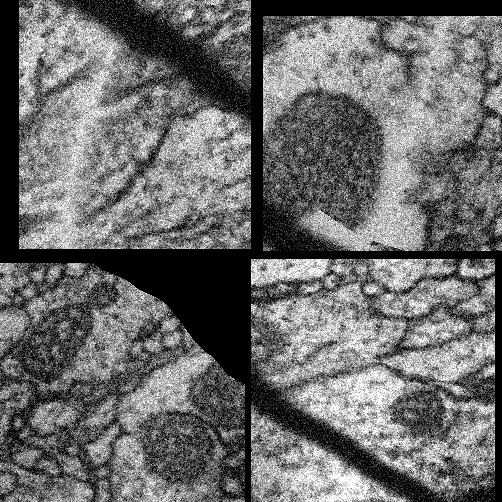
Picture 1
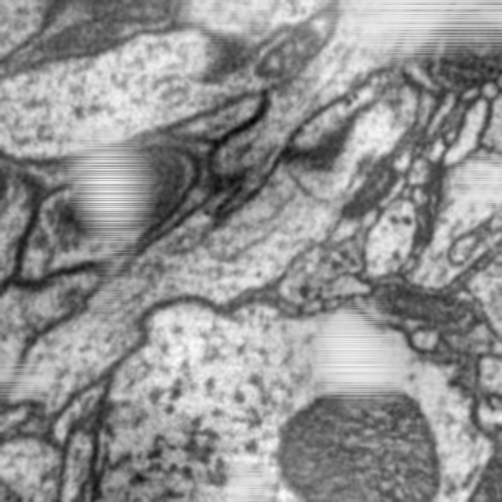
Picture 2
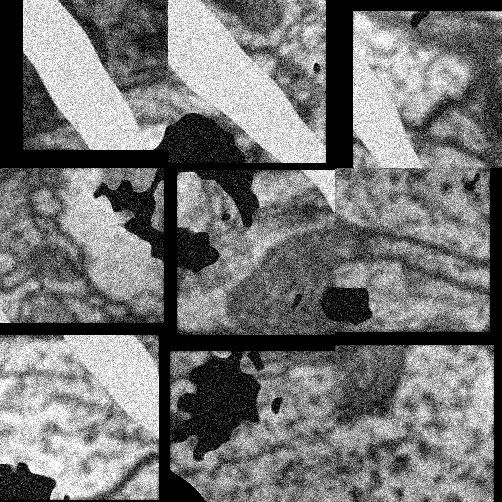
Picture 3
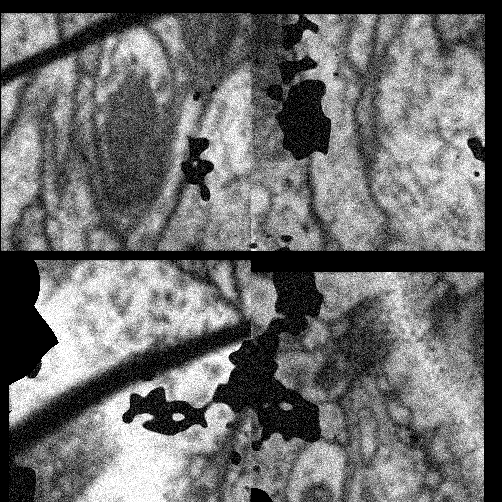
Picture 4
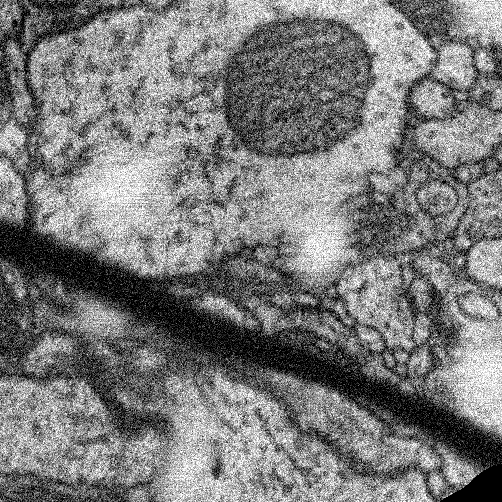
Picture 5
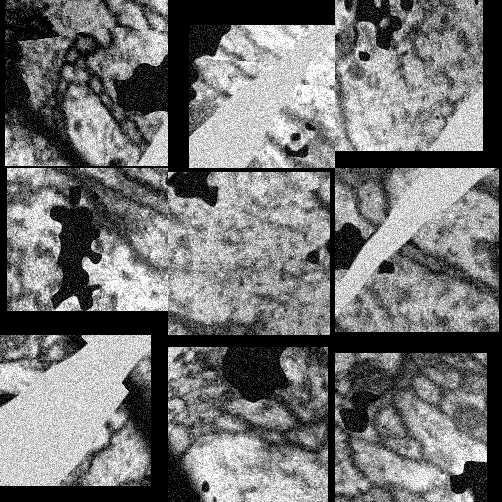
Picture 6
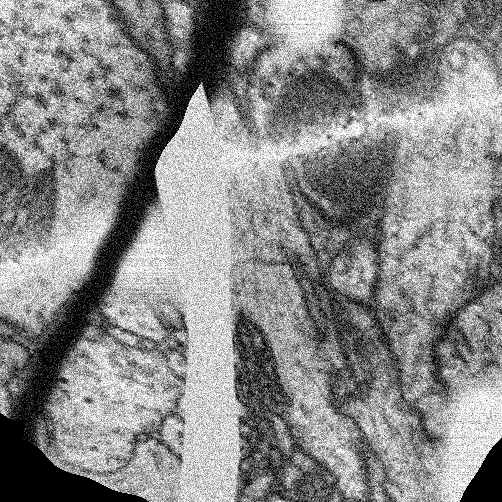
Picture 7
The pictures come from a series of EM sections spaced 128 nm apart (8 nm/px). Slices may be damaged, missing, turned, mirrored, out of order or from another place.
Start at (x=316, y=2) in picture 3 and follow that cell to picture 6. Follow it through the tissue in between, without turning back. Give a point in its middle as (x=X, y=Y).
(x=119, y=414)

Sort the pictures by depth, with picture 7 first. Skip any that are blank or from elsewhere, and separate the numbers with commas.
7, 2, 4, 5, 3, 1, 6

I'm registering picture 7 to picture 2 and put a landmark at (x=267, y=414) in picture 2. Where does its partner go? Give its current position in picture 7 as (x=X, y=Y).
(x=41, y=148)

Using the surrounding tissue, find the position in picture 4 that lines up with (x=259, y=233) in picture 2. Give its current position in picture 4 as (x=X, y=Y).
(x=12, y=245)

